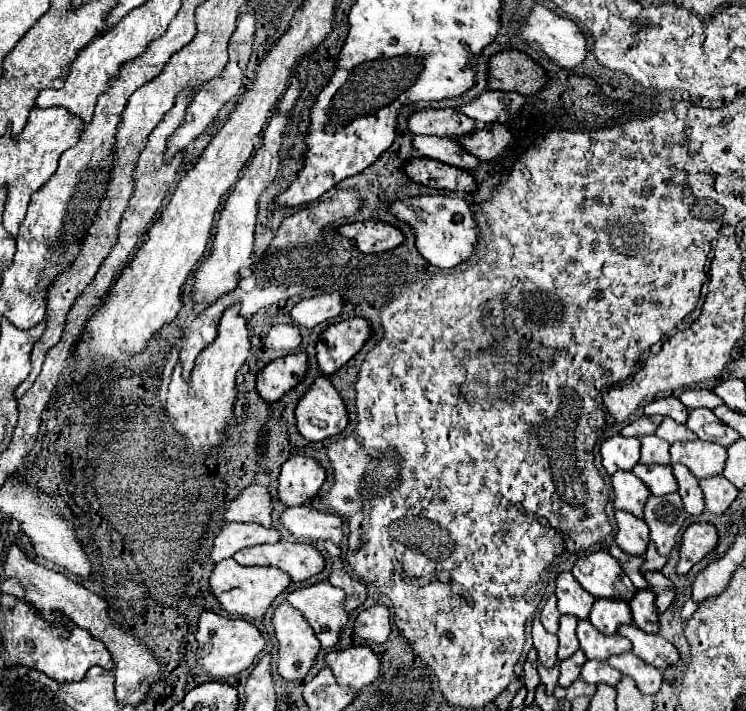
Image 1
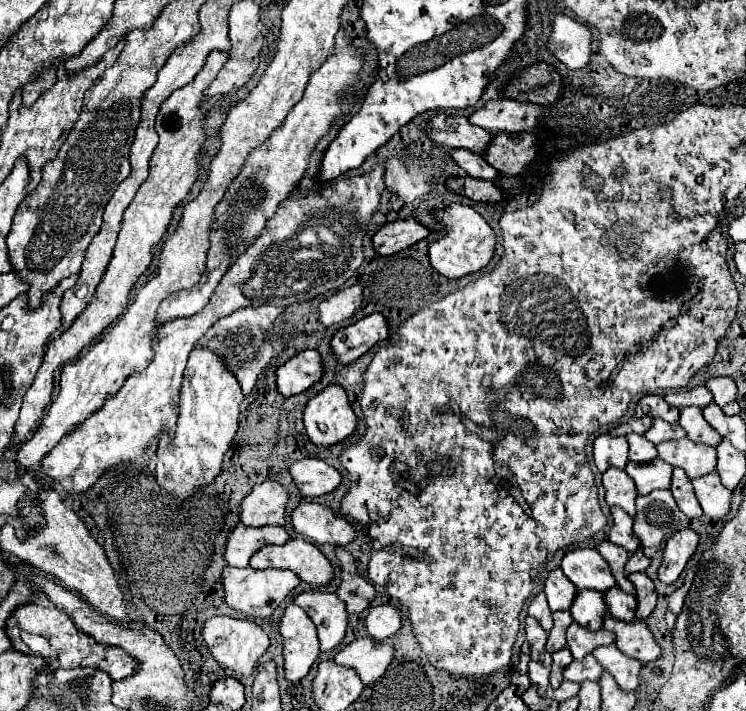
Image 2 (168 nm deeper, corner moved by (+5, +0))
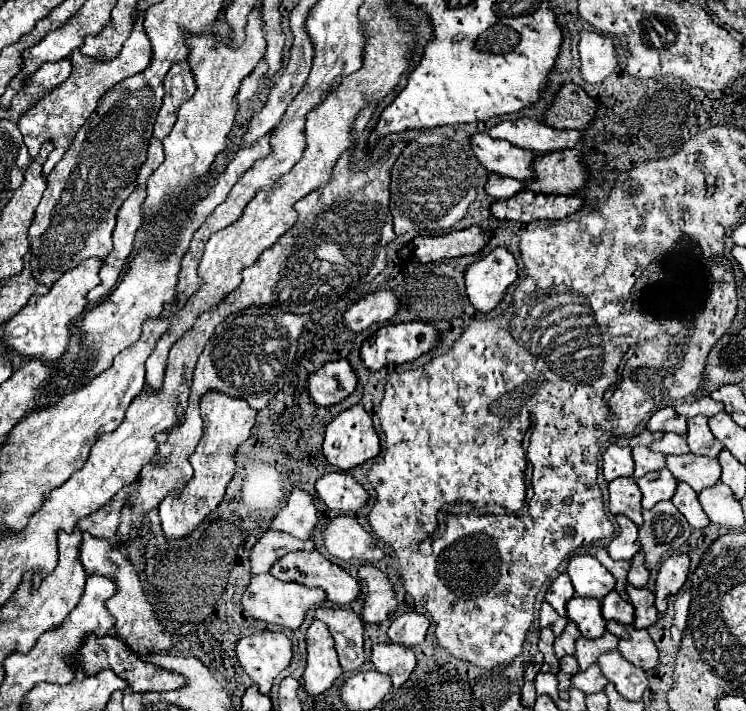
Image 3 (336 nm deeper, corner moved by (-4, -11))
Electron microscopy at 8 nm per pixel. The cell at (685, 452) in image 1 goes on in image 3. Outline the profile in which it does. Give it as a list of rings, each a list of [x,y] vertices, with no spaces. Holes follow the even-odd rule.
[[[695,454],[667,456],[667,468],[679,482],[687,482],[695,492],[701,492],[721,478],[717,458],[705,458]]]

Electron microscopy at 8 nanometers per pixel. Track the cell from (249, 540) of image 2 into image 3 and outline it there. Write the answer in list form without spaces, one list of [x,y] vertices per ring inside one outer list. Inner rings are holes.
[[[269,530],[263,534],[259,544],[255,544],[255,548],[251,552],[251,572],[253,574],[269,572],[271,566],[279,558],[283,558],[285,554],[295,552],[295,550],[315,550],[315,542],[313,540],[299,540],[291,534]]]

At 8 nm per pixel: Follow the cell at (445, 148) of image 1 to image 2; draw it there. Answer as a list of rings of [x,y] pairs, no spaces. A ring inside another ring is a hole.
[[[452,149],[450,151],[450,159],[460,167],[460,169],[464,169],[470,177],[478,177],[478,179],[494,179],[494,177],[498,177],[500,173],[494,169],[494,167],[490,167],[484,159],[482,159],[482,155],[478,155],[478,153],[474,153],[474,151],[468,151],[468,149]]]

